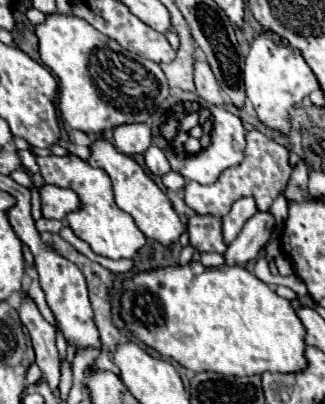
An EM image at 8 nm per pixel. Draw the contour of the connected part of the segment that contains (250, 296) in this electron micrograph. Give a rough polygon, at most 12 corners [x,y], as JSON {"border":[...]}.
{"border":[[244,267],[124,281],[122,319],[186,369],[300,373],[306,329]]}

